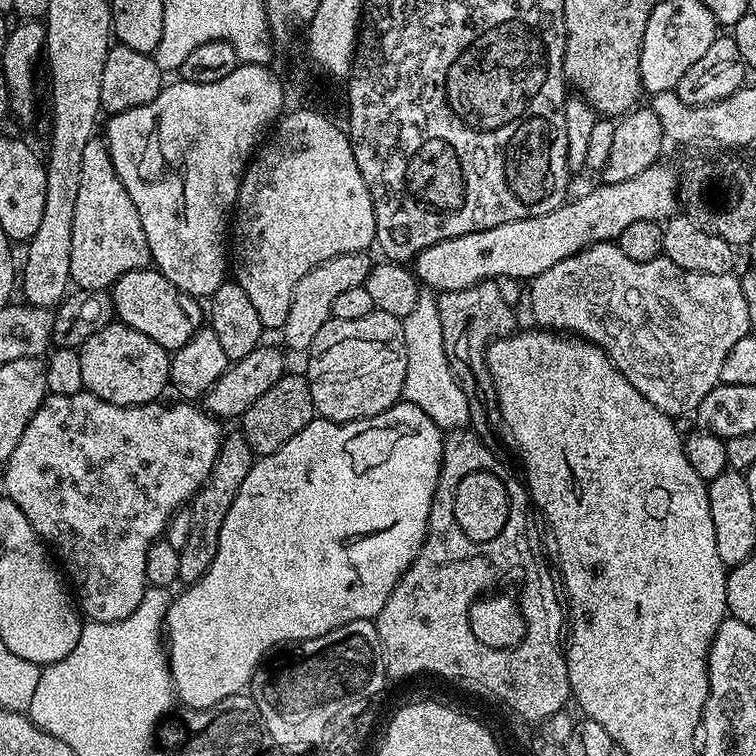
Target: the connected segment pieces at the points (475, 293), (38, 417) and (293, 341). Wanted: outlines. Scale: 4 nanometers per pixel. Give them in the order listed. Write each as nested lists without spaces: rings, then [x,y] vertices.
[[[484,280],[462,290],[441,292],[436,300],[438,314],[442,318],[442,342],[446,346],[446,358],[468,399],[468,423],[471,431],[485,442],[498,439],[500,432],[502,436],[500,407],[496,401],[492,375],[488,372],[488,346],[499,337],[511,336],[518,328],[516,316],[504,301],[498,285],[496,280]]]
[[[87,390],[78,394],[49,394],[44,397],[42,406],[38,406],[34,418],[30,418],[14,454],[10,454],[10,458],[3,465],[4,488],[8,491],[5,492],[7,499],[13,500],[18,506],[18,510],[22,510],[22,514],[26,514],[30,526],[34,526],[34,530],[40,535],[41,540],[54,553],[55,559],[62,565],[63,571],[74,589],[79,611],[91,622],[106,622],[107,624],[118,622],[122,618],[130,618],[130,614],[134,614],[134,610],[138,610],[138,602],[142,602],[144,589],[149,587],[146,578],[146,554],[150,550],[150,546],[165,535],[168,521],[179,509],[183,509],[195,496],[196,491],[203,486],[214,466],[214,458],[218,458],[222,439],[221,421],[217,417],[208,415],[203,407],[197,406],[195,403],[176,403],[180,404],[164,405],[164,402],[153,402],[134,406],[114,406]]]
[[[364,252],[338,254],[314,266],[314,270],[302,274],[298,286],[294,286],[294,298],[290,298],[290,314],[286,314],[286,322],[282,329],[284,340],[290,347],[307,350],[314,342],[314,334],[318,334],[325,322],[332,319],[332,307],[338,294],[363,285],[373,265],[373,261],[367,260],[366,257]]]

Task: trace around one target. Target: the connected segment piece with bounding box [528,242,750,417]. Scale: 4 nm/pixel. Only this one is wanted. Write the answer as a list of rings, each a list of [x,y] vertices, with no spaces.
[[[609,242],[607,244],[592,244],[583,248],[578,254],[550,266],[550,270],[542,270],[542,274],[532,277],[530,281],[532,289],[528,292],[528,300],[532,303],[532,316],[537,320],[539,327],[561,334],[571,334],[576,338],[583,338],[592,344],[597,344],[604,349],[607,356],[611,356],[612,364],[619,372],[627,378],[632,386],[658,410],[675,417],[676,413],[676,384],[704,384],[703,386],[715,386],[720,383],[722,374],[722,362],[726,362],[726,354],[738,338],[749,335],[750,314],[746,314],[746,298],[742,298],[742,286],[739,279],[732,272],[726,274],[698,274],[690,270],[682,270],[682,266],[674,266],[674,262],[663,258],[651,260],[650,262],[634,262],[634,258],[626,258],[622,254],[619,243]]]

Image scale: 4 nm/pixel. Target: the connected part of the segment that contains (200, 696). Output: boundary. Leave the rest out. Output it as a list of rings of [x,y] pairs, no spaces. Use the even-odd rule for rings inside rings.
[[[397,402],[382,414],[345,424],[314,418],[306,427],[298,430],[298,434],[286,442],[286,446],[274,454],[259,457],[253,463],[250,474],[246,474],[242,486],[238,486],[238,494],[234,494],[234,502],[230,502],[230,510],[218,534],[216,553],[206,574],[202,574],[198,582],[187,585],[183,589],[184,593],[173,599],[164,619],[168,669],[172,672],[174,696],[179,703],[181,700],[184,708],[209,708],[222,702],[222,698],[243,693],[251,685],[257,668],[265,663],[269,653],[281,646],[291,646],[301,640],[330,634],[330,630],[346,626],[346,622],[375,621],[382,606],[386,606],[386,598],[390,598],[394,586],[419,555],[420,547],[428,537],[428,519],[440,477],[444,438],[442,429],[425,412],[418,410],[416,404]]]

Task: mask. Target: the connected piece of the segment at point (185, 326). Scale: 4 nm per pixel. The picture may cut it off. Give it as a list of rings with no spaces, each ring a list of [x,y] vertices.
[[[155,267],[139,268],[130,274],[122,274],[110,289],[112,296],[112,310],[115,319],[121,324],[130,326],[146,338],[154,338],[158,346],[162,346],[170,354],[186,346],[190,338],[205,323],[206,316],[200,313],[201,301],[195,296],[186,294],[170,282]]]

